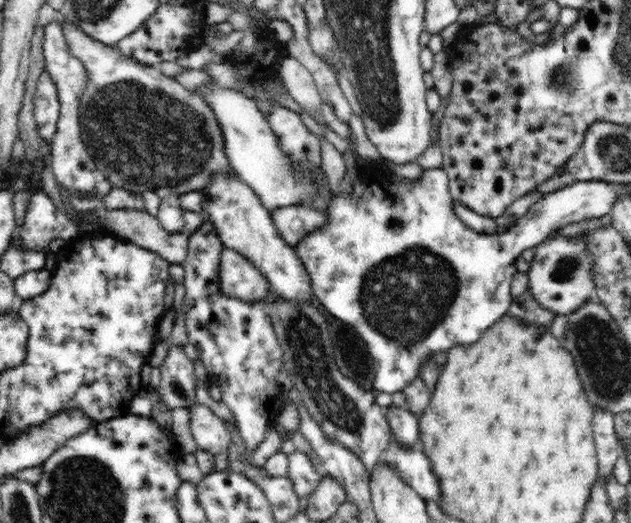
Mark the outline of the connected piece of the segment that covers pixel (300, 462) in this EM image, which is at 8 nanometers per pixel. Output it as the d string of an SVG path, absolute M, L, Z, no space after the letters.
M295 450L288 455L289 468L287 476L294 485L294 493L298 498L312 495L322 483L326 474L319 474L314 468L308 456Z

